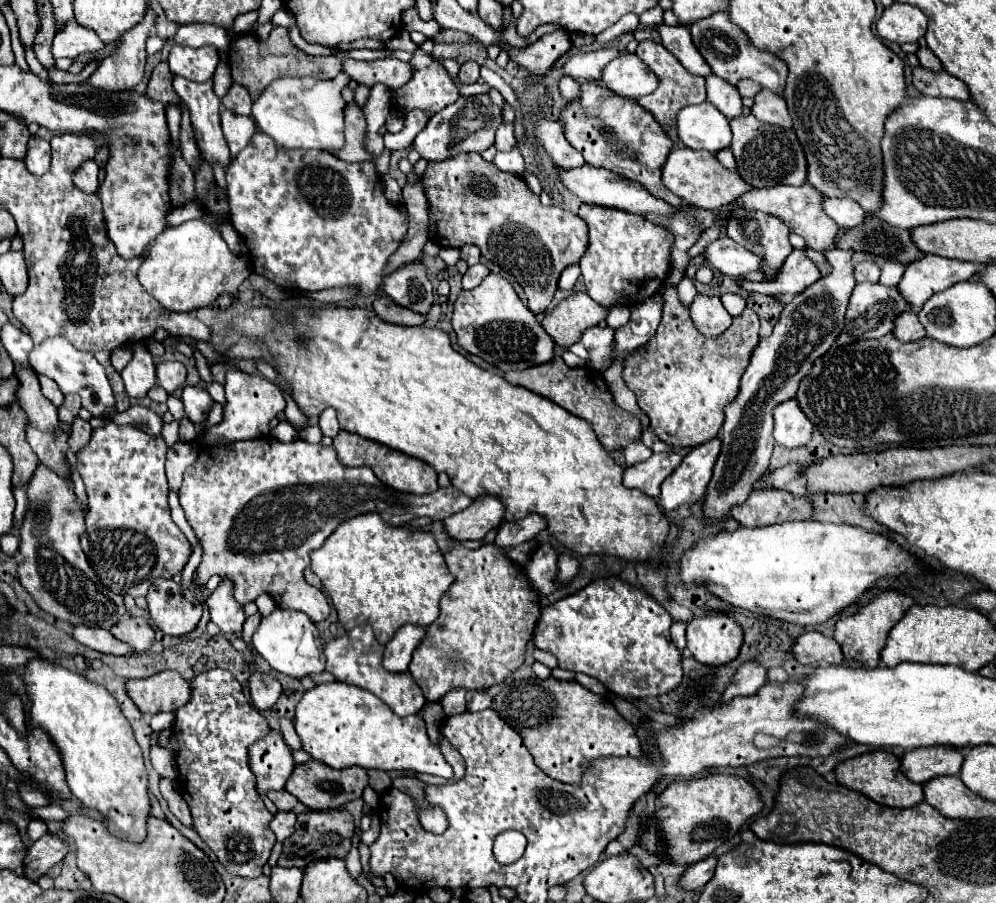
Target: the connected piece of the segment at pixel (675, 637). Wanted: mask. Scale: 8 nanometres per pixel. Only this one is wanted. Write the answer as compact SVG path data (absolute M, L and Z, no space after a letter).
M674 622L670 628L672 634L672 642L676 644L678 650L686 648L686 622Z

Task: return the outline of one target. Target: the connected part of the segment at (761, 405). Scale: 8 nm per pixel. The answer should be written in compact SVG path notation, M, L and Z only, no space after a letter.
M830 250L826 258L832 264L830 276L816 280L784 306L772 336L760 340L752 352L750 366L742 376L738 396L724 410L726 420L720 430L722 452L716 460L714 474L702 504L704 518L712 524L730 516L732 506L742 504L754 490L754 484L766 474L774 448L772 410L780 402L796 396L800 380L812 370L816 358L820 358L834 344L836 336L844 328L848 298L856 286L854 266L850 264L852 250Z

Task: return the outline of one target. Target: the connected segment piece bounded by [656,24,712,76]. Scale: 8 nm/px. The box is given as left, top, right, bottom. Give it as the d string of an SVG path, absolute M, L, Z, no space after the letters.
M656 26L660 36L662 36L662 44L678 58L678 62L696 76L708 76L712 74L710 66L704 62L704 58L698 54L698 50L694 48L692 40L690 40L690 30L686 26Z

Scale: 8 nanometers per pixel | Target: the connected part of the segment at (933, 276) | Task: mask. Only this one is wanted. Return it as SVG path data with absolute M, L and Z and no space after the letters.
M928 254L906 268L904 278L896 288L900 294L904 294L904 300L912 308L920 308L932 294L942 292L960 280L972 280L976 276L976 270L978 268L974 262Z

